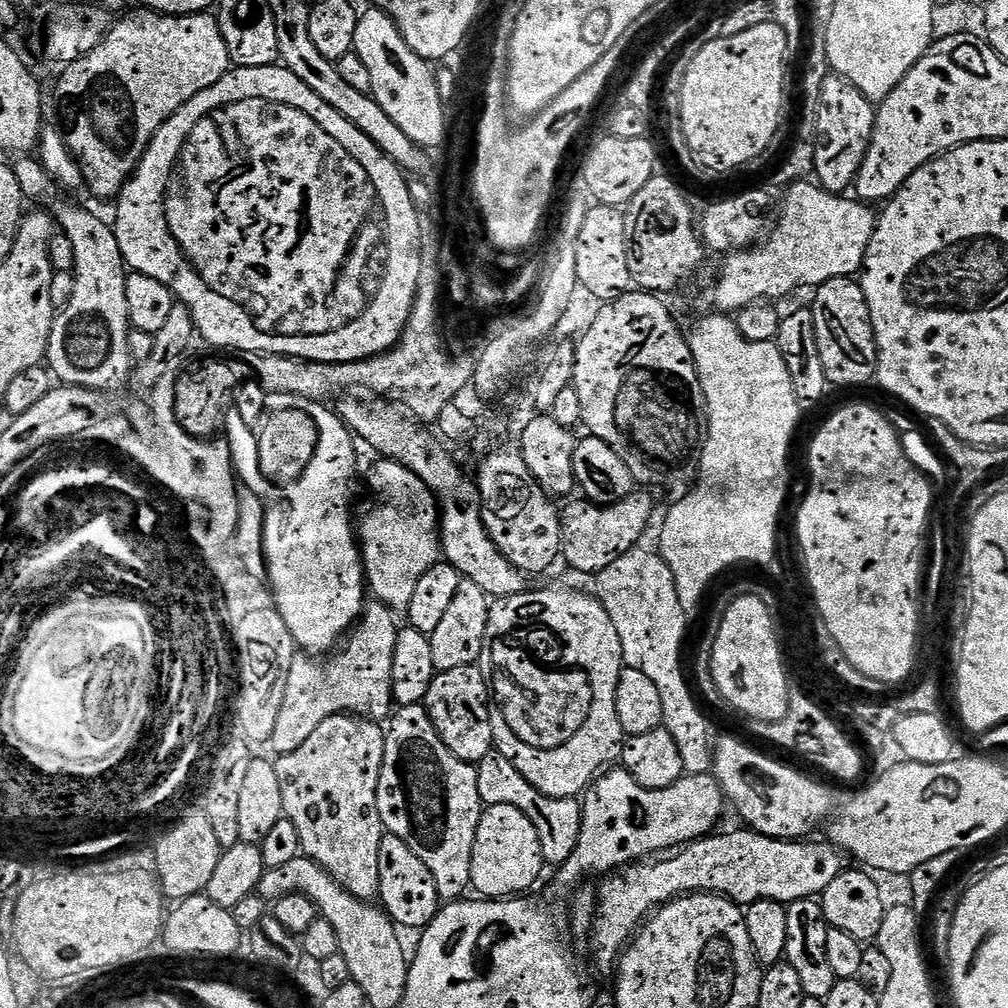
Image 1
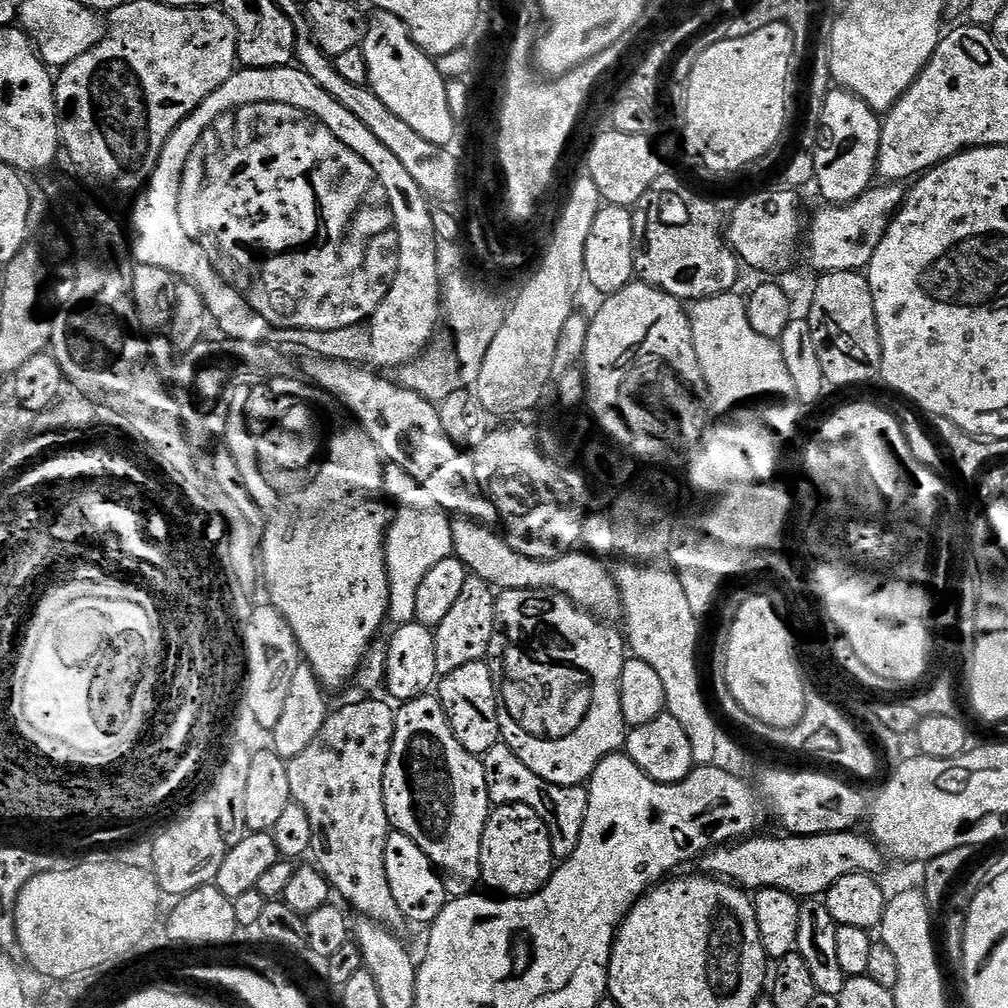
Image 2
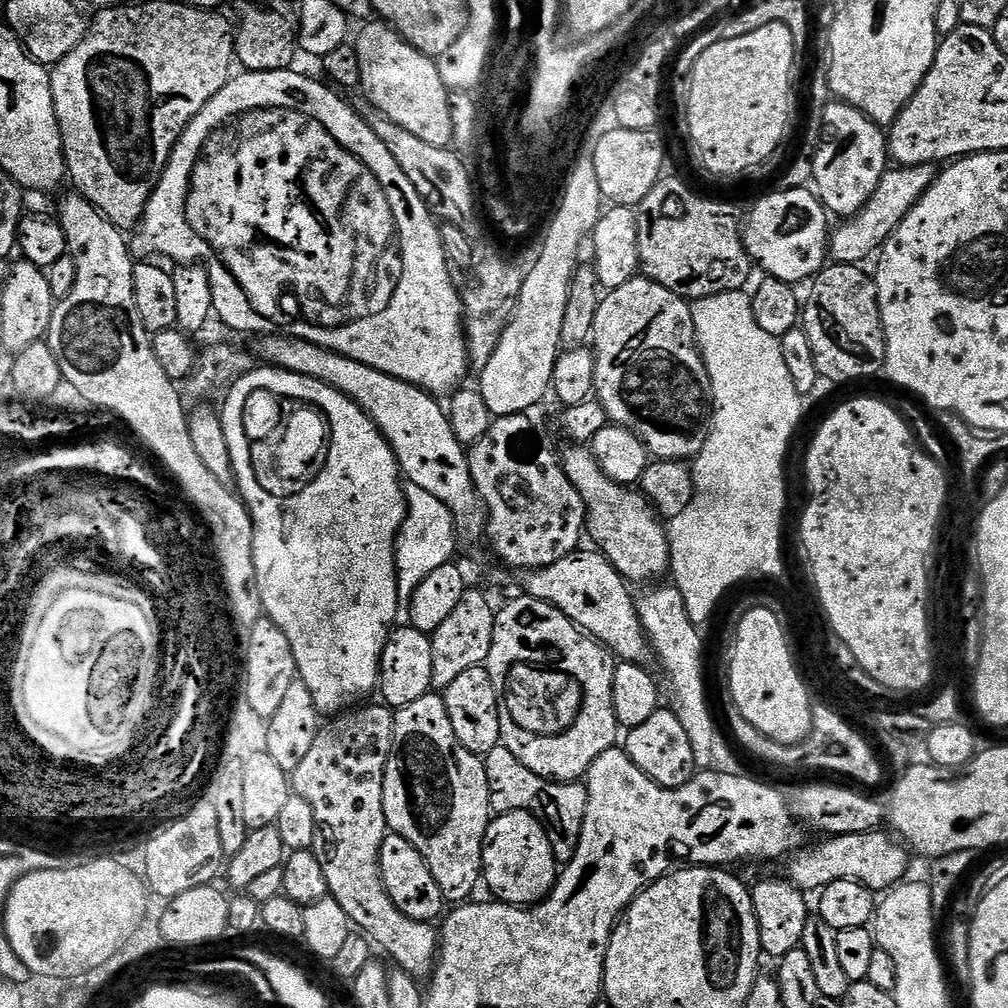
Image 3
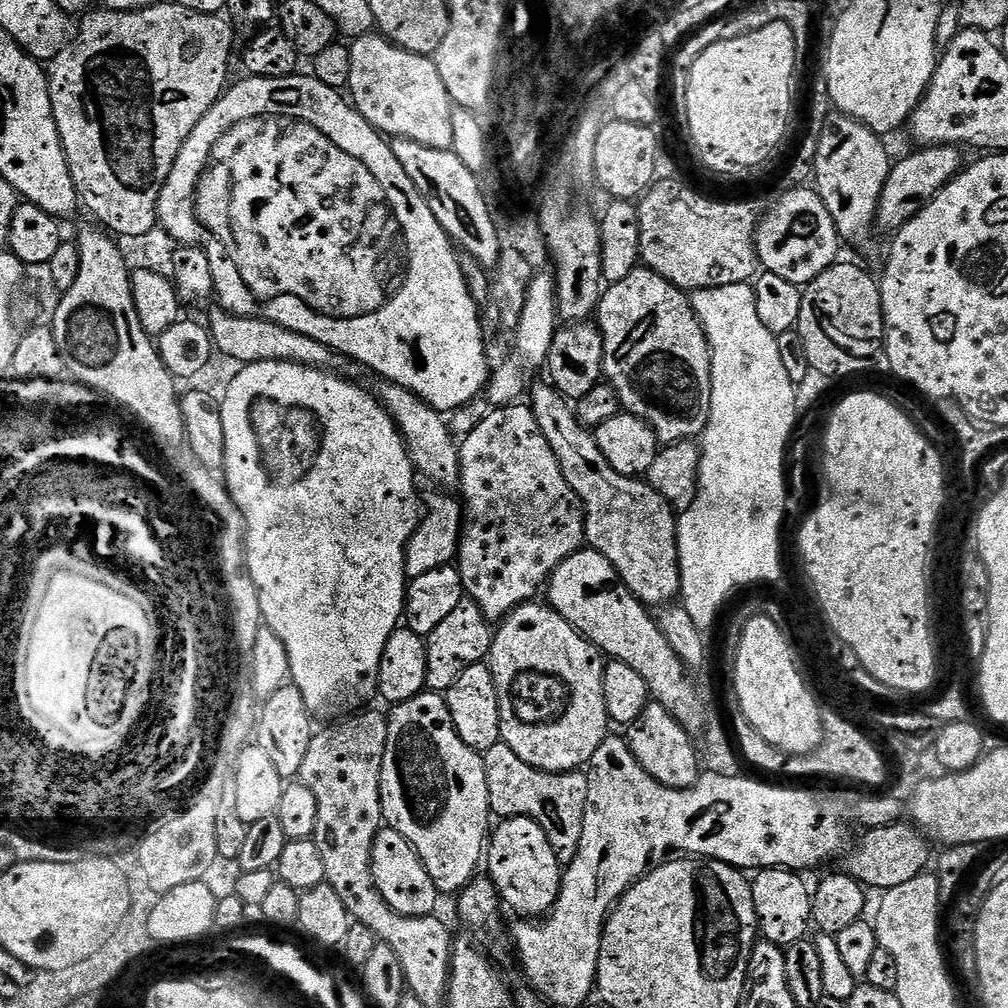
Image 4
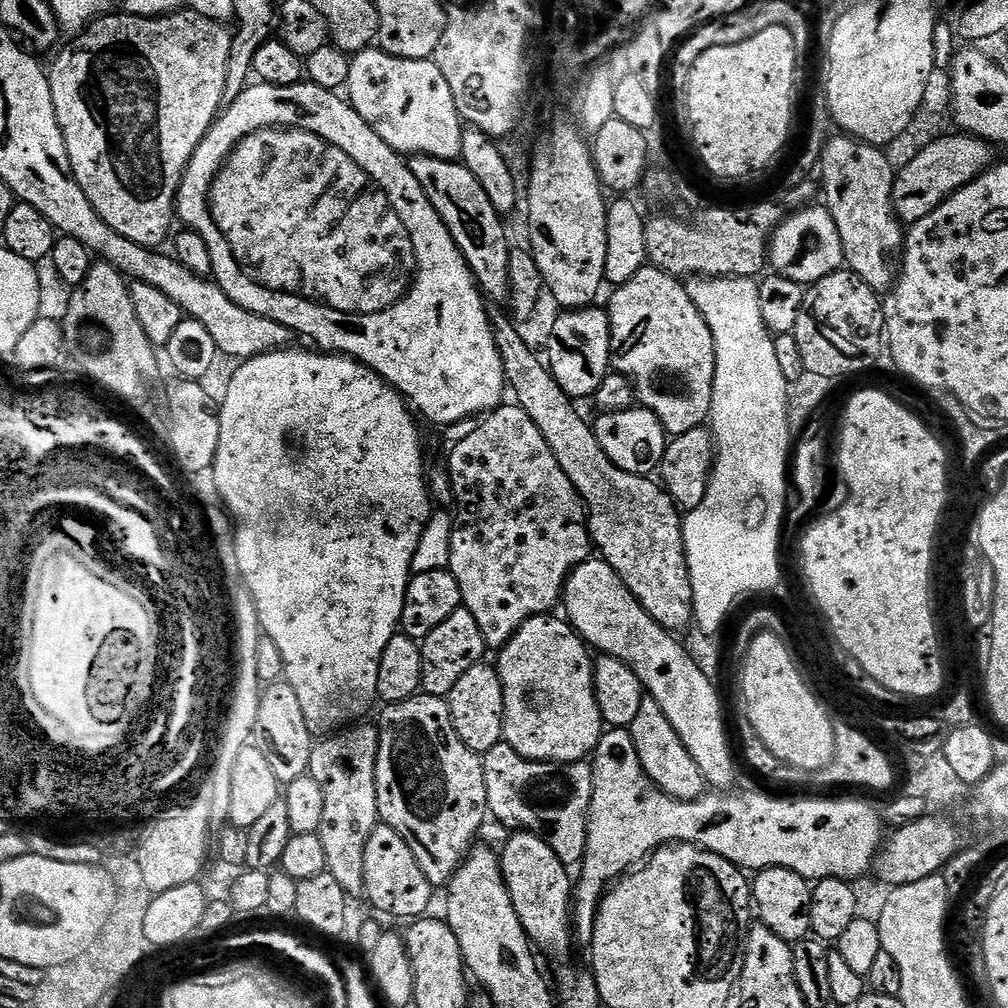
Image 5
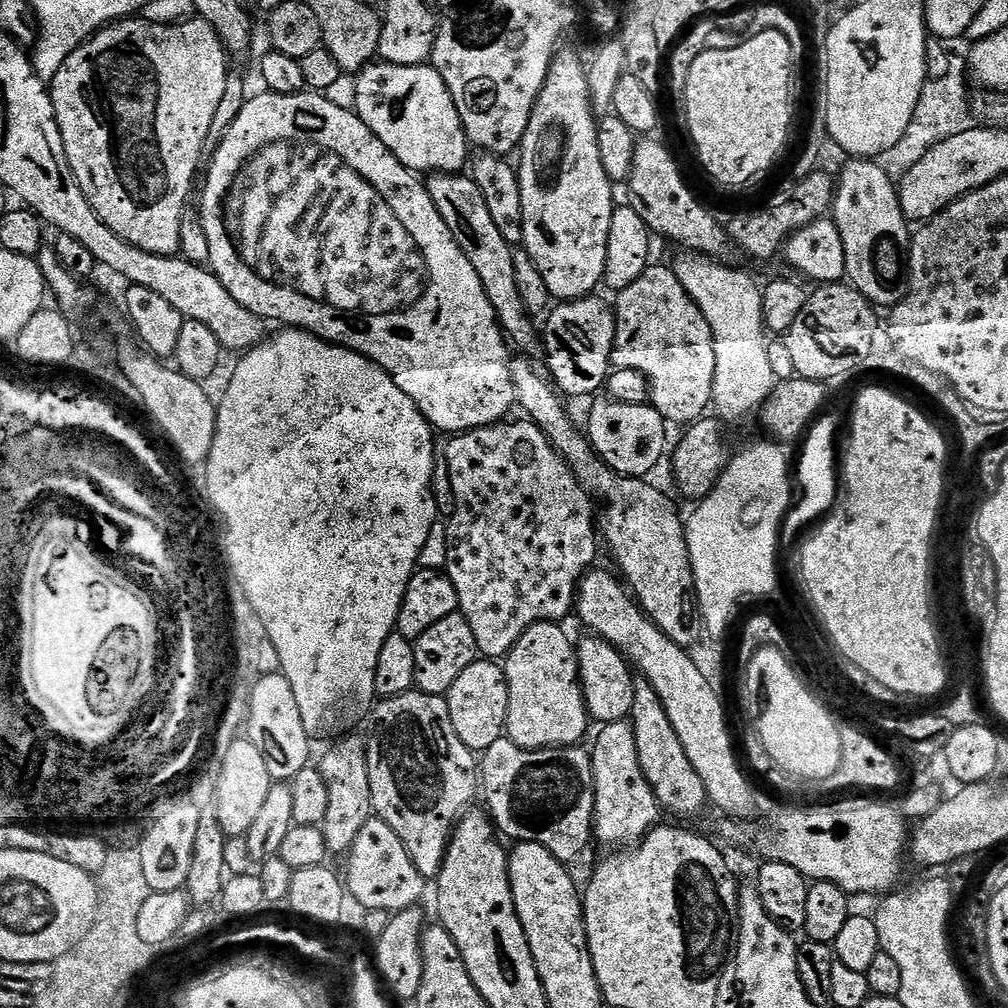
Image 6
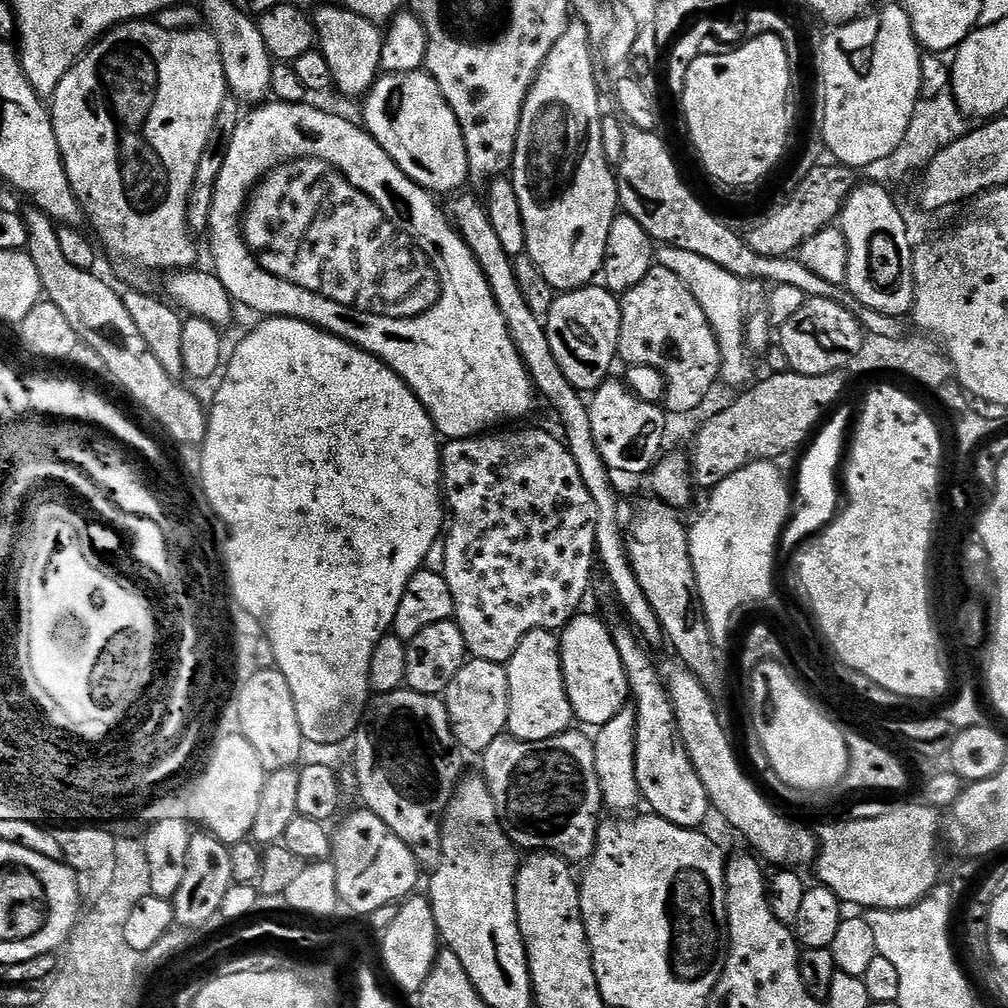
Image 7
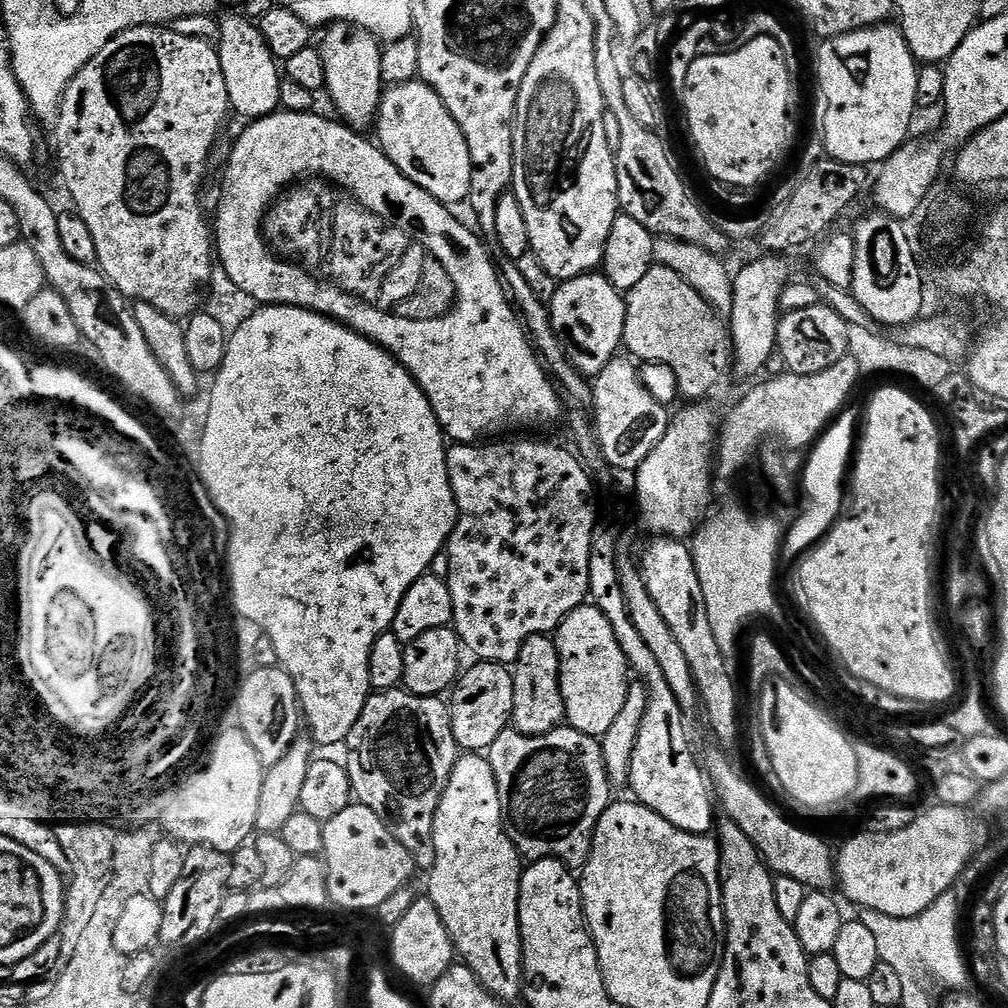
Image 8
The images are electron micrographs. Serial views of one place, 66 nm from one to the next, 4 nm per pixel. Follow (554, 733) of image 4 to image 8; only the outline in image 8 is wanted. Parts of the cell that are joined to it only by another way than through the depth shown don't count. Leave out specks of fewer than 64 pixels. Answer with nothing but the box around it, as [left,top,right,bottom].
[512,635,565,736]

